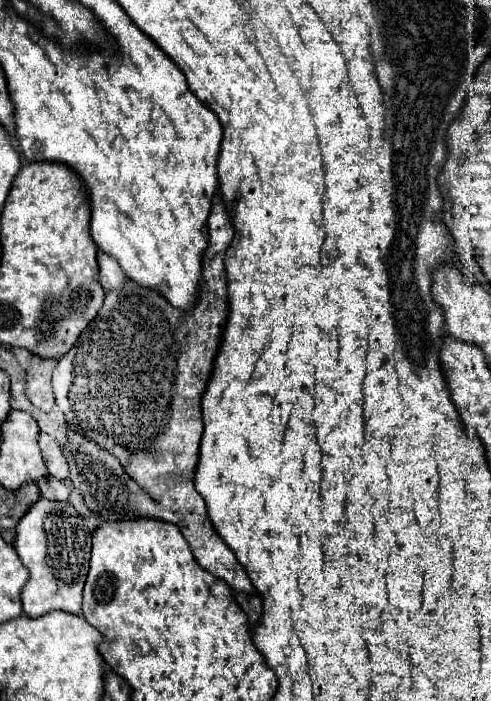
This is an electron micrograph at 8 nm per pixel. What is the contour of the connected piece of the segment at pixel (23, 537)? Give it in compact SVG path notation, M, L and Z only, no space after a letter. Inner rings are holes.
M39 499L17 525L15 551L29 569L29 581L21 591L25 615L37 619L57 609L81 615L81 597L91 555L91 531L81 515L73 515L71 505Z

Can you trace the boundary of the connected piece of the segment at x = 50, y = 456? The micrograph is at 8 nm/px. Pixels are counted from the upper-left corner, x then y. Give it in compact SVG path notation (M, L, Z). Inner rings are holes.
M41 433L39 435L39 447L43 451L43 459L49 467L49 473L57 479L69 479L69 463L63 455L63 447L57 443L55 437Z

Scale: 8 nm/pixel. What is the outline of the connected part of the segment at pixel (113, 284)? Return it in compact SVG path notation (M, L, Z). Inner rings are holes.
M99 251L99 275L101 275L101 287L105 289L105 293L109 293L109 291L119 291L123 285L125 285L125 281L127 281L127 277L125 277L125 273L121 271L121 267L119 267L119 263L111 257L111 255L107 255L107 253L103 253L103 251Z

